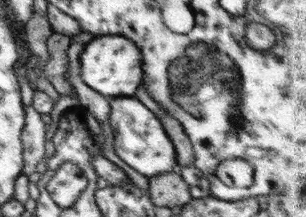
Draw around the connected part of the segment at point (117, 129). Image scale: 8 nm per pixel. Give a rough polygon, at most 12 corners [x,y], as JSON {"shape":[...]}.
{"shape":[[112,97],[114,151],[148,178],[178,170],[160,119]]}

